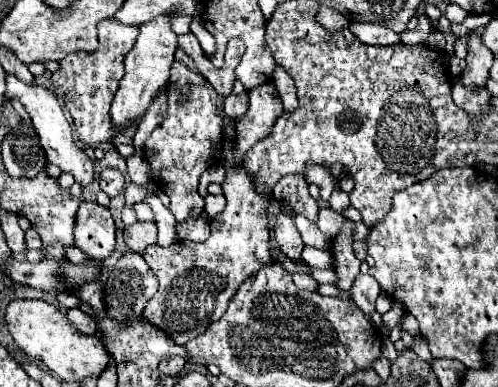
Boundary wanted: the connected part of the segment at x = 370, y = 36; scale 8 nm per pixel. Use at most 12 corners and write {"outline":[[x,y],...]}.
{"outline":[[350,22],[364,44],[398,44],[400,34],[382,24]]}

